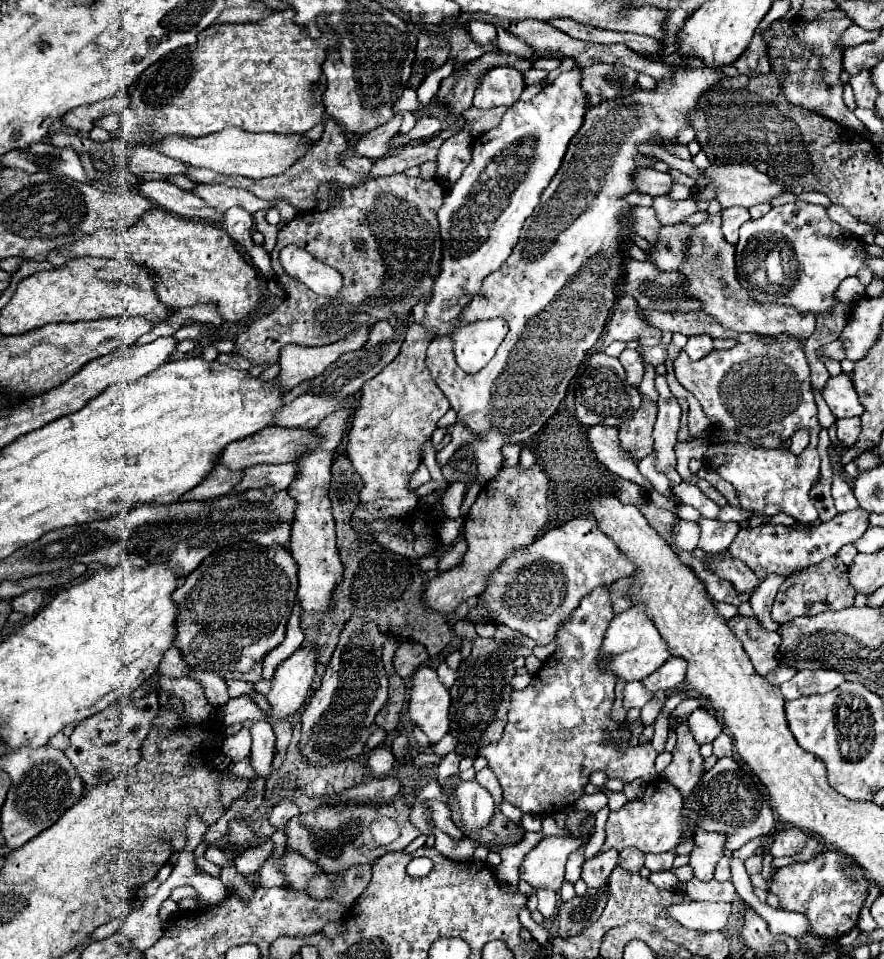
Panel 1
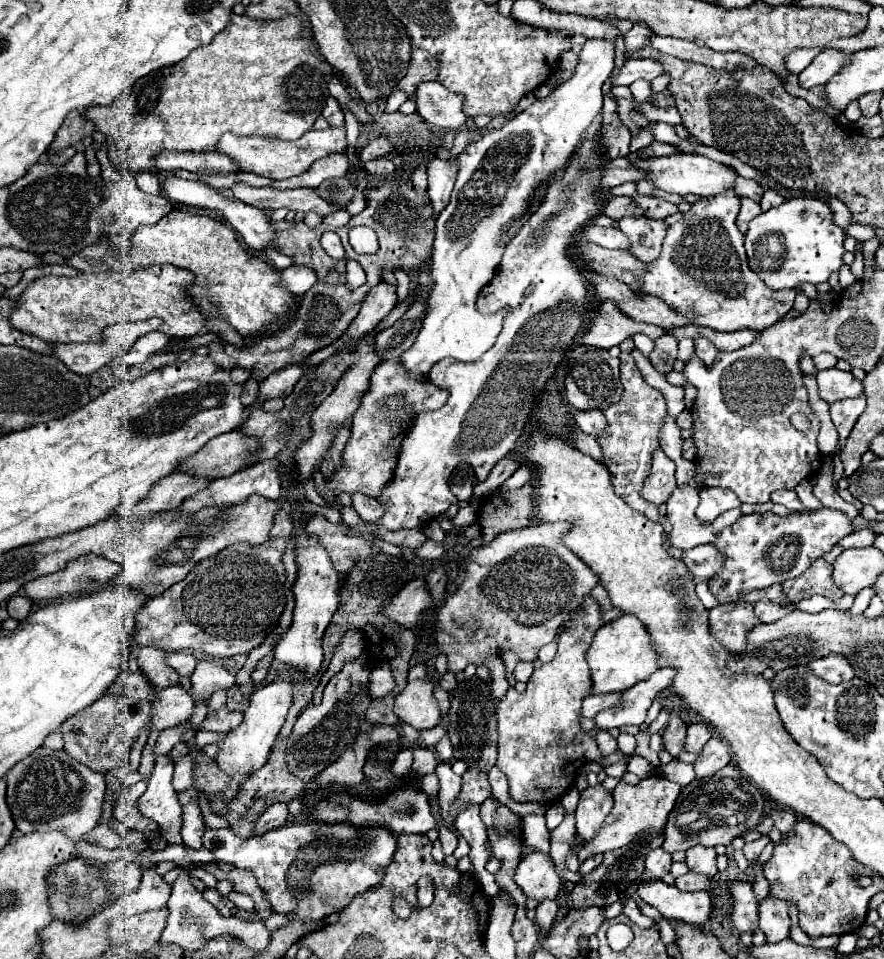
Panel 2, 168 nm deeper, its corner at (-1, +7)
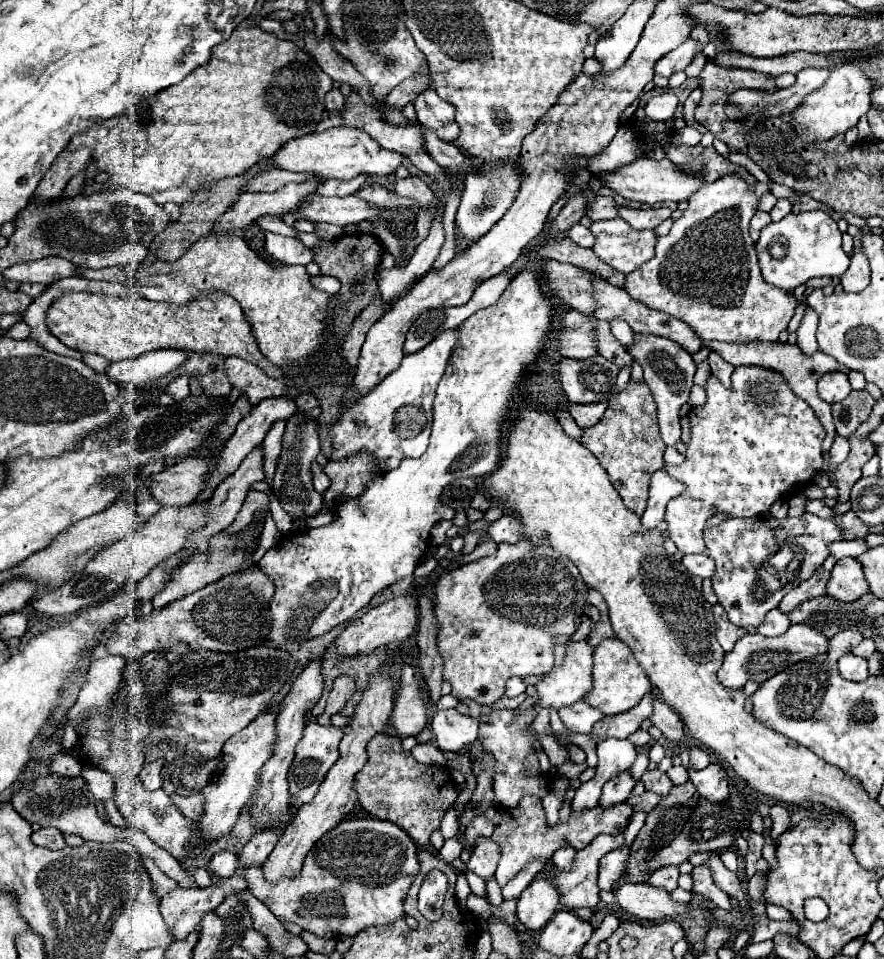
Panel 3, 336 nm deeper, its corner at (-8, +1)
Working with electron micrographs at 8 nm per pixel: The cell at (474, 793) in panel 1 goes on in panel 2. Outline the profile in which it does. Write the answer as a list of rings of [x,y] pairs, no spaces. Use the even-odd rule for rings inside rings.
[[[462,805],[462,809],[456,815],[456,823],[458,833],[468,841],[468,845],[472,847],[470,851],[470,859],[474,865],[474,875],[478,877],[480,885],[484,887],[486,895],[496,895],[500,891],[500,887],[494,881],[494,875],[486,871],[486,861],[488,861],[488,853],[486,853],[486,843],[488,843],[488,835],[486,835],[486,827],[480,819],[480,805]]]

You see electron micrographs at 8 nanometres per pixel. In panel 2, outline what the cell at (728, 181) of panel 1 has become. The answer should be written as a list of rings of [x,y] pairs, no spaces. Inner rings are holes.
[[[678,153],[672,157],[654,157],[654,159],[642,159],[642,161],[634,161],[636,167],[642,167],[644,171],[648,171],[650,179],[658,189],[666,191],[666,193],[678,193],[678,195],[700,195],[700,197],[712,197],[712,195],[720,195],[722,191],[730,191],[734,189],[736,183],[736,171],[728,165],[716,163],[708,157],[702,155],[686,155],[686,153]]]

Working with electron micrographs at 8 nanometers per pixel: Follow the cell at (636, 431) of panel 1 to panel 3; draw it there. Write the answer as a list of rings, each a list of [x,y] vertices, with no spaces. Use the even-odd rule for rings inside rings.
[[[629,381],[623,393],[617,393],[615,397],[609,399],[609,407],[601,417],[601,421],[589,429],[583,429],[579,443],[599,459],[599,463],[609,473],[613,487],[623,497],[625,505],[635,515],[641,517],[647,505],[649,479],[657,469],[663,467],[663,451],[665,451],[665,443],[661,441],[657,429],[655,401],[647,385]]]

